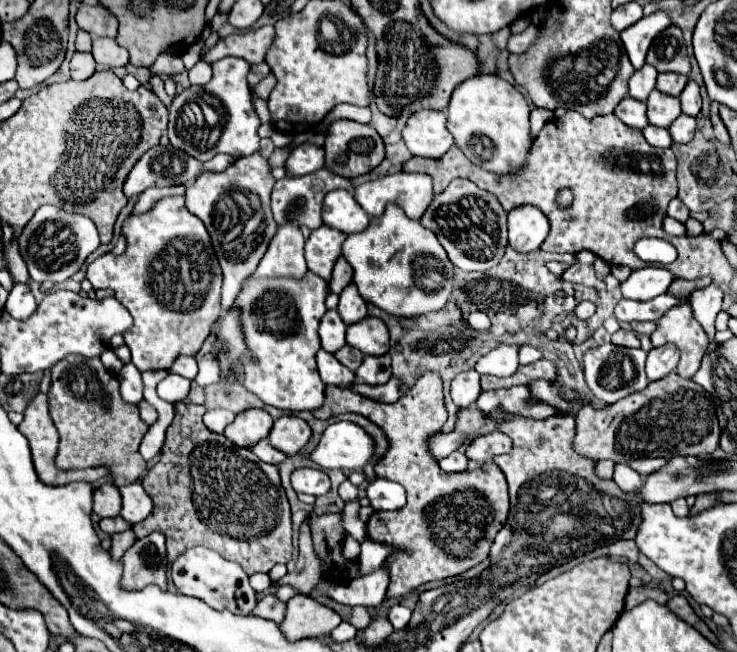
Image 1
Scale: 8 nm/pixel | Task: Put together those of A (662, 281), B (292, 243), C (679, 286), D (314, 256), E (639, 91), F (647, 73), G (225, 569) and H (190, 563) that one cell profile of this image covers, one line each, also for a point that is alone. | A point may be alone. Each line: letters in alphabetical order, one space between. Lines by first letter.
A
B
C
D
E F
G H

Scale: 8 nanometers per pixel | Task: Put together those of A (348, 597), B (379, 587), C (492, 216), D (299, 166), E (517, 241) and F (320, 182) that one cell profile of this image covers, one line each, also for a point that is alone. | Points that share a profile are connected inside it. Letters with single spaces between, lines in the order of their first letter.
A B
C
D
E
F

